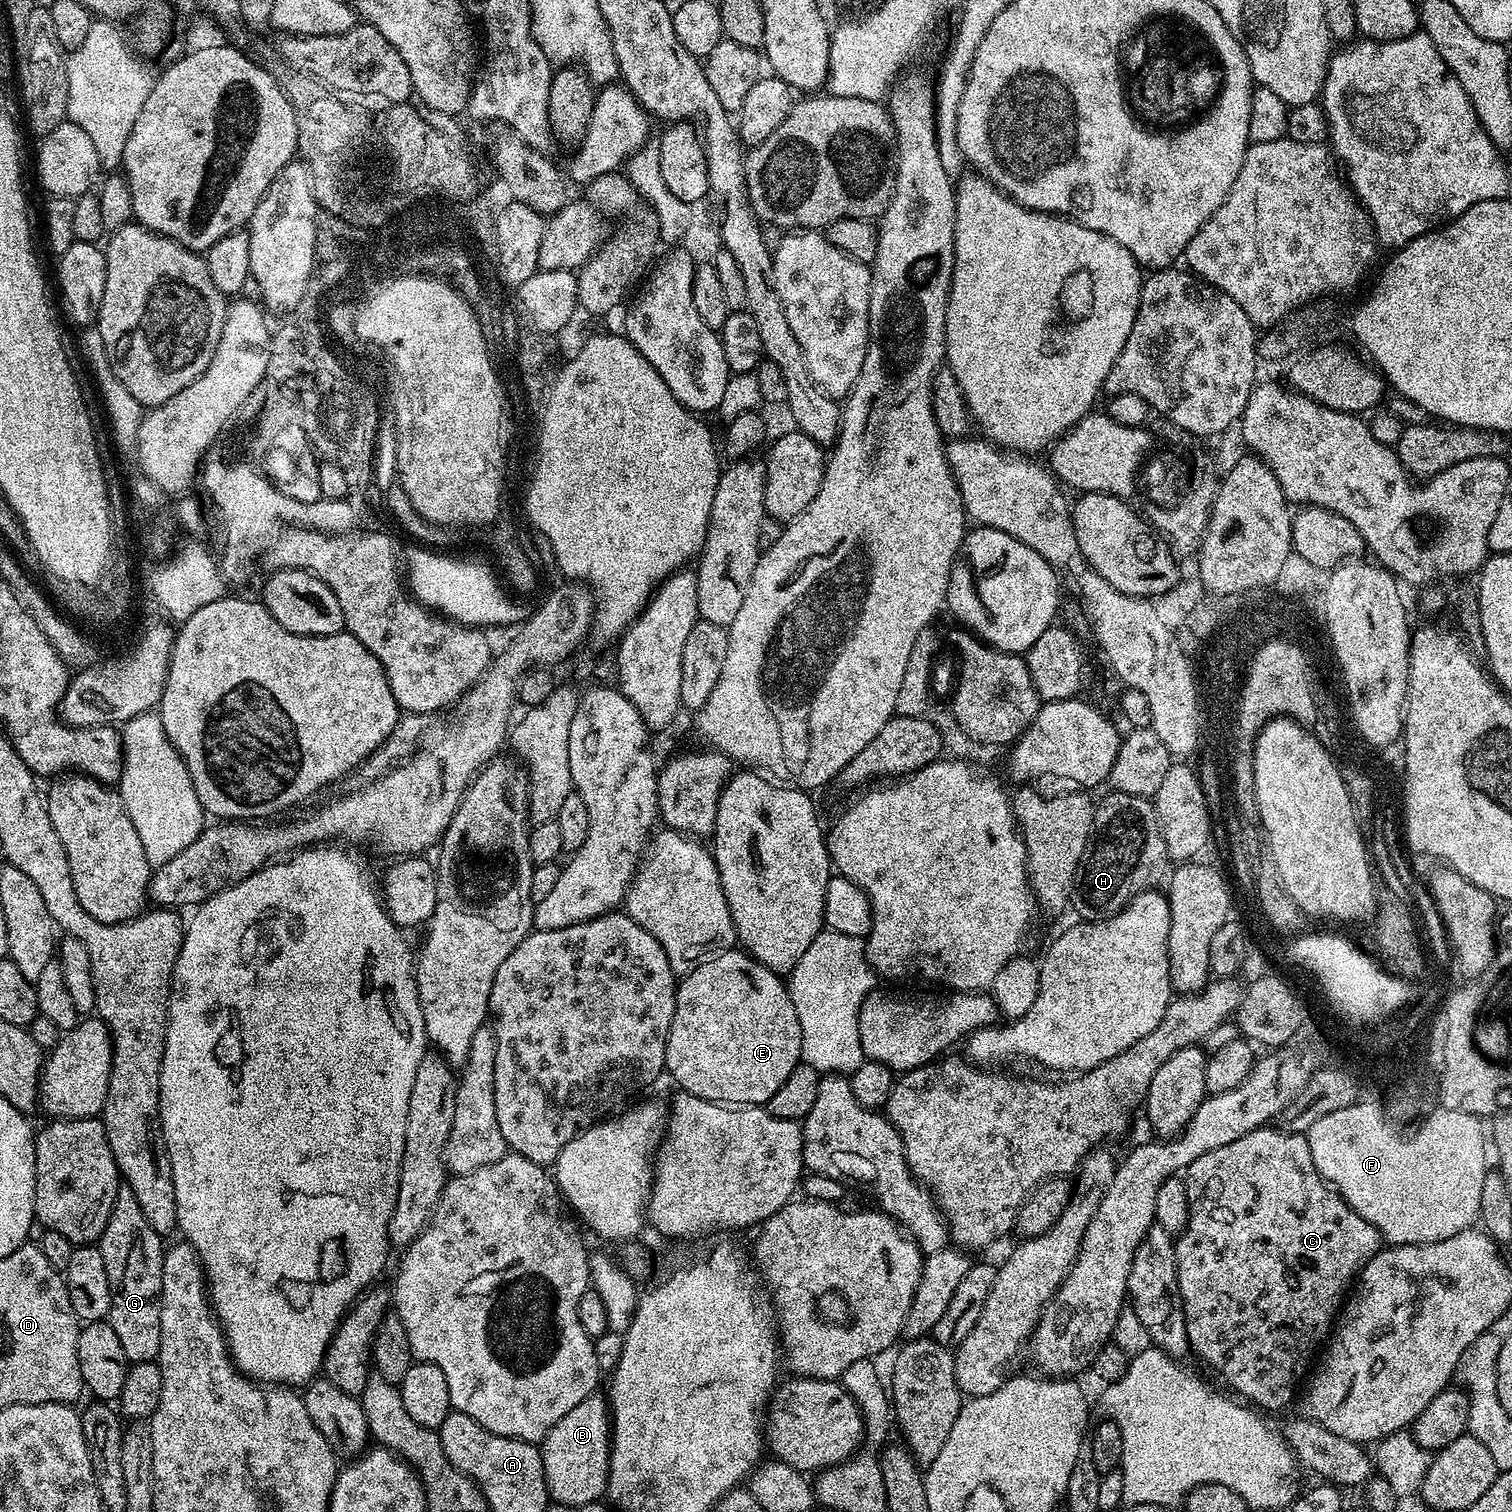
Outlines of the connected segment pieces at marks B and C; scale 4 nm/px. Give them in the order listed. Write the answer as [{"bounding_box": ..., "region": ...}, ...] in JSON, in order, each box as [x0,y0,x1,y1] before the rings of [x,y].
[{"bounding_box":[540,1392,611,1505],"region":[[[595,1392],[548,1431],[540,1449],[548,1495],[553,1503],[570,1505],[593,1504],[607,1491],[609,1458],[611,1456],[611,1417],[607,1399]]]},{"bounding_box":[1176,1126,1382,1410],"region":[[[1276,1126],[1255,1128],[1250,1134],[1238,1138],[1238,1142],[1230,1142],[1230,1146],[1218,1146],[1218,1150],[1210,1150],[1206,1154],[1202,1154],[1195,1162],[1188,1165],[1186,1183],[1190,1214],[1188,1224],[1183,1232],[1179,1233],[1176,1240],[1178,1286],[1184,1303],[1184,1329],[1188,1335],[1191,1351],[1197,1352],[1210,1367],[1217,1368],[1224,1375],[1225,1382],[1237,1392],[1237,1394],[1235,1393],[1237,1397],[1248,1402],[1253,1400],[1257,1405],[1252,1404],[1260,1410],[1263,1410],[1262,1408],[1284,1408],[1291,1402],[1292,1395],[1296,1392],[1296,1383],[1303,1378],[1304,1371],[1306,1371],[1306,1376],[1313,1363],[1312,1355],[1315,1354],[1316,1347],[1320,1343],[1322,1343],[1321,1345],[1325,1343],[1324,1335],[1328,1331],[1328,1335],[1333,1331],[1332,1319],[1335,1316],[1337,1319],[1350,1285],[1357,1279],[1360,1269],[1368,1264],[1370,1258],[1374,1258],[1382,1247],[1380,1231],[1370,1222],[1363,1220],[1342,1199],[1339,1192],[1327,1180],[1320,1177],[1314,1166],[1314,1158],[1310,1158],[1307,1135],[1272,1127]]]}]

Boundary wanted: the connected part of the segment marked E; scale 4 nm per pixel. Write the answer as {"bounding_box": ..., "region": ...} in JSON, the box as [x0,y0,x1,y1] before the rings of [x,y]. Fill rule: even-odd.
{"bounding_box":[664,950,802,1106],"region":[[[743,950],[719,952],[717,956],[711,956],[706,962],[698,964],[694,971],[687,973],[679,981],[676,990],[676,1009],[674,1010],[674,1018],[670,1022],[668,1041],[666,1042],[666,1058],[664,1059],[667,1075],[672,1075],[673,1082],[677,1084],[675,1087],[679,1091],[689,1092],[694,1098],[702,1098],[715,1104],[726,1104],[729,1106],[767,1105],[768,1100],[774,1098],[775,1092],[778,1091],[778,1086],[782,1086],[782,1082],[786,1082],[786,1078],[790,1078],[790,1074],[794,1071],[797,1064],[801,1063],[801,1050],[802,1026],[798,1026],[798,1014],[794,1010],[794,1002],[792,1001],[791,994],[788,992],[787,983],[777,973],[759,964],[747,952]]]}

